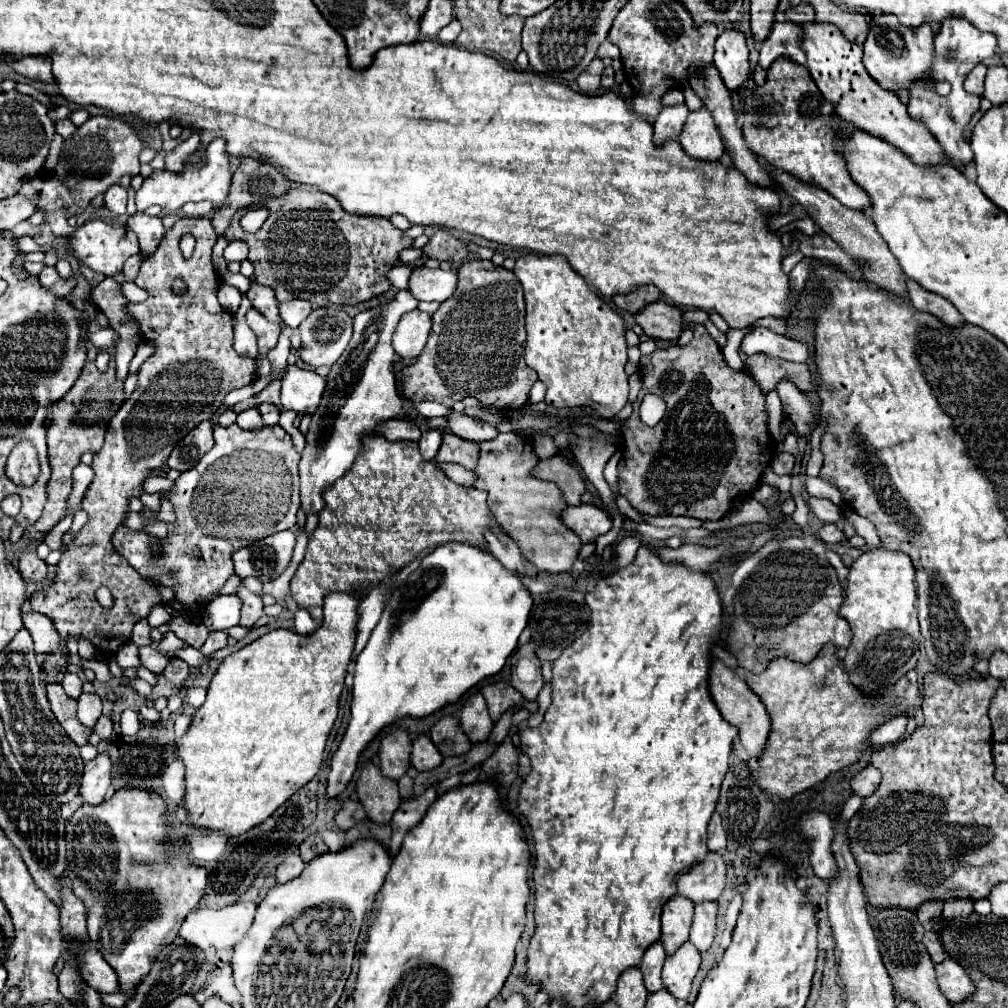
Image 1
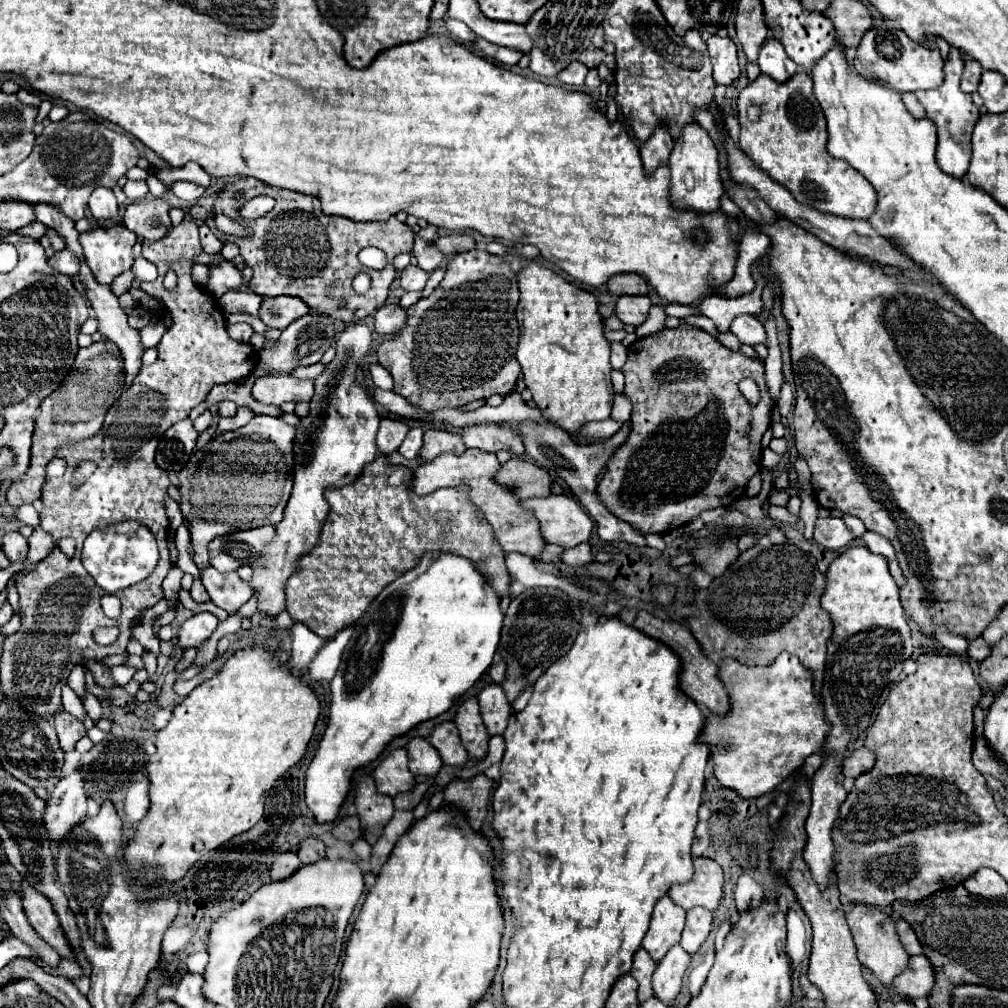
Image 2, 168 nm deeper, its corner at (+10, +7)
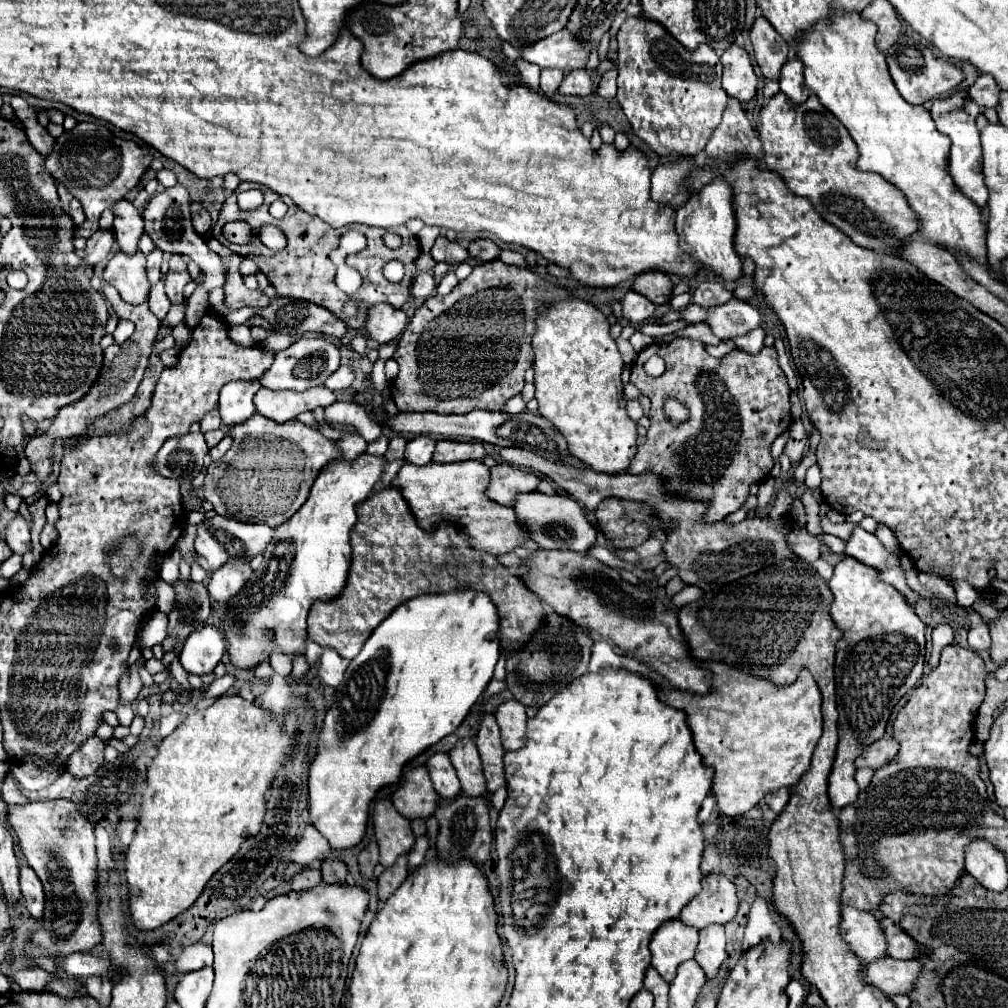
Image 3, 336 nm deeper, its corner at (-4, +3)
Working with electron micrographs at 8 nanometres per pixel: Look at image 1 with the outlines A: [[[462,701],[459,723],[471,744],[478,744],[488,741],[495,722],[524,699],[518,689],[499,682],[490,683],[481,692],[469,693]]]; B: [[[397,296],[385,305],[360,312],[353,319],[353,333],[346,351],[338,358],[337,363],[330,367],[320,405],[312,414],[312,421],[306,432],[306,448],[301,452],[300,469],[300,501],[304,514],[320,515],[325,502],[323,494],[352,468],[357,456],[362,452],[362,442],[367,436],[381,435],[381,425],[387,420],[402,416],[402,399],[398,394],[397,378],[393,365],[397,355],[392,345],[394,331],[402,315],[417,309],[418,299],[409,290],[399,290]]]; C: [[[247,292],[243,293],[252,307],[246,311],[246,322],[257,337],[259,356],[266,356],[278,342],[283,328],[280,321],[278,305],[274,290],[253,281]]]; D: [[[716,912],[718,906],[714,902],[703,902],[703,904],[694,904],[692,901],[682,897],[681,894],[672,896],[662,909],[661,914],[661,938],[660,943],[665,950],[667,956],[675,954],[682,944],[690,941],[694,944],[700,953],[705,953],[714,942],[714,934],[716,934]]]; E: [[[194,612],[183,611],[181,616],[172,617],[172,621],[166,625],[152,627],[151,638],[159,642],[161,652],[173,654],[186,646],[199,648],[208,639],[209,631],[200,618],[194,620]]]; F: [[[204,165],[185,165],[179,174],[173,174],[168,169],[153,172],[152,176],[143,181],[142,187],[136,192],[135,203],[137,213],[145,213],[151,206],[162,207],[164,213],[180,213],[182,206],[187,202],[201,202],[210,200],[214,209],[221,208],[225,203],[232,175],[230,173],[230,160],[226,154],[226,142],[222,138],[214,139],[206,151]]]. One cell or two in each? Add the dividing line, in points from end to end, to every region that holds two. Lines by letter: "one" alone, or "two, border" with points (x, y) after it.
A: two, border (481, 692), (485, 699), (489, 718), (494, 723)
B: one
C: two, border (252, 307), (255, 307), (268, 319), (276, 321), (282, 327)
D: two, border (695, 904), (688, 932), (689, 940)
E: two, border (160, 642), (165, 633), (170, 630), (187, 644)
F: one

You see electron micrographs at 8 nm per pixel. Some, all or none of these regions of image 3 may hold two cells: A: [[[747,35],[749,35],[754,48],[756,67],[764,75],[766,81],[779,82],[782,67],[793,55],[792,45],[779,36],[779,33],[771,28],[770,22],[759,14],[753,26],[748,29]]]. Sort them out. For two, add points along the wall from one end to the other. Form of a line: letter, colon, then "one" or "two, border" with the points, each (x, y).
A: one

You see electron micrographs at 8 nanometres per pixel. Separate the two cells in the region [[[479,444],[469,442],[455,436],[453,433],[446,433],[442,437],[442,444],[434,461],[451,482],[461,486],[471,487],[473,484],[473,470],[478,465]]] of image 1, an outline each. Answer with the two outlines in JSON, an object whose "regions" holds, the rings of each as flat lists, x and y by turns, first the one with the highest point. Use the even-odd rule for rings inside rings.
{"regions":[[[450,432,443,435,442,444,434,461,461,464,463,468,473,471,478,465,478,459,479,444,464,440]],[[435,462,436,467,438,467,451,482,456,482,456,484,461,484,461,486,471,487,473,484,473,471,463,468,461,464,456,463,439,463]]]}

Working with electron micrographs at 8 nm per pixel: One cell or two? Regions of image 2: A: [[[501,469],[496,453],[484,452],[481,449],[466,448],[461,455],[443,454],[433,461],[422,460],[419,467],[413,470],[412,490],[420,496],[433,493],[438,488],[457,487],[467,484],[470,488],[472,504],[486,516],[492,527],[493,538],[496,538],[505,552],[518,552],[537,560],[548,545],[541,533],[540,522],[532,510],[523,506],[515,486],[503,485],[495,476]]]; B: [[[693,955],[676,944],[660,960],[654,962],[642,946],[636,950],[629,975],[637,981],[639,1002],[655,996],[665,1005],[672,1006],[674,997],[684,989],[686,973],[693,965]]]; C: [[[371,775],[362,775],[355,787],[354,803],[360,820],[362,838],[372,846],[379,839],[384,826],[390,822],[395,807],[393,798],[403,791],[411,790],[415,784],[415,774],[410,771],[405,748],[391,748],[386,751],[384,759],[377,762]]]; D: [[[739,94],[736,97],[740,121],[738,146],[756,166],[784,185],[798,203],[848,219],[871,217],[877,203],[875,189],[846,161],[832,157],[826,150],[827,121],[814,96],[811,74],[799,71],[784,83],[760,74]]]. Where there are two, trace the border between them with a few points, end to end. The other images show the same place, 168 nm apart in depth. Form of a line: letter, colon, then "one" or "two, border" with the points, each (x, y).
A: one
B: two, border (657, 962), (651, 974), (651, 985), (654, 995)
C: two, border (372, 774), (375, 787), (392, 798)
D: one

